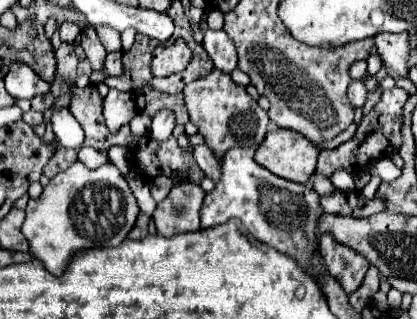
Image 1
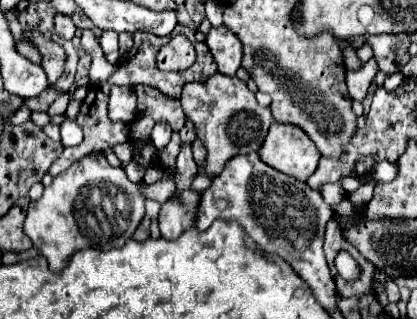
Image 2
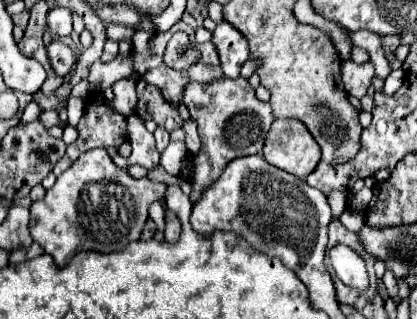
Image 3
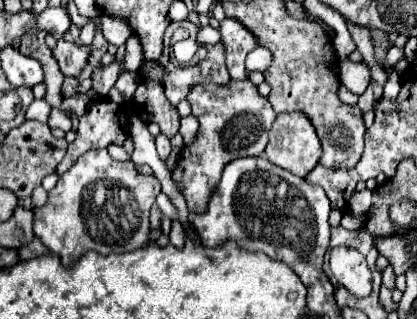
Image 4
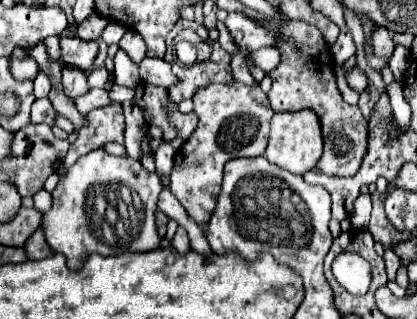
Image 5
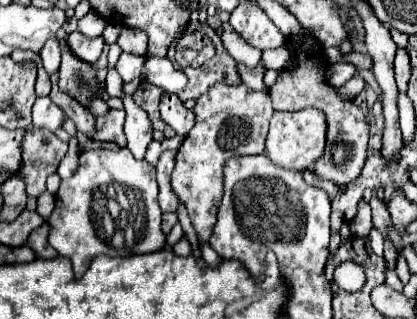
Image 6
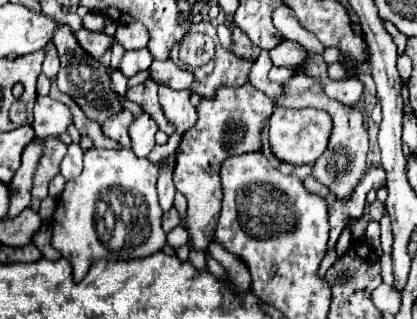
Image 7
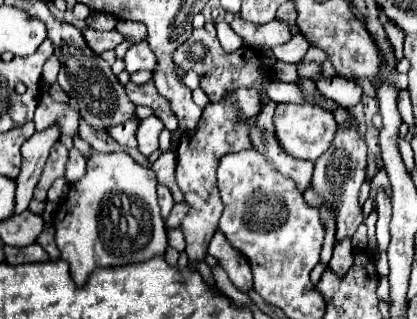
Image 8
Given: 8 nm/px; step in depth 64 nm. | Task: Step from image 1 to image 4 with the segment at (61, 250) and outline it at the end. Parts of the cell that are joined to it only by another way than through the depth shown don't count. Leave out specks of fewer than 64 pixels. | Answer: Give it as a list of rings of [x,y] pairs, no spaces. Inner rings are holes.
[[[92,150],[76,160],[76,164],[60,176],[58,184],[48,192],[48,204],[34,208],[34,234],[48,246],[50,252],[62,258],[62,264],[70,268],[88,250],[98,254],[120,254],[144,248],[150,244],[150,208],[160,194],[160,182],[156,176],[144,176],[136,170],[132,160],[118,162],[110,158],[108,150]]]

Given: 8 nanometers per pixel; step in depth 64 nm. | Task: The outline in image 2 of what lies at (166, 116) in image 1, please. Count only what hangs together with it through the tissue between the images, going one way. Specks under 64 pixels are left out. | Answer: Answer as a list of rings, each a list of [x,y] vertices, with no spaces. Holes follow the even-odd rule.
[[[156,124],[154,130],[152,130],[152,142],[158,150],[162,150],[168,142],[170,142],[170,136],[172,136],[172,128],[168,128],[166,124]]]

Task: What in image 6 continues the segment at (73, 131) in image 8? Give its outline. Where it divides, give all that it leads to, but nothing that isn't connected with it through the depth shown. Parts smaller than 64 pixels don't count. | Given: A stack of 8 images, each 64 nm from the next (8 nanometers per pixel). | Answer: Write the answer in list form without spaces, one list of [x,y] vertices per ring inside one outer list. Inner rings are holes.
[[[48,96],[46,98],[38,98],[34,102],[32,108],[32,126],[34,128],[44,128],[48,132],[56,132],[58,128],[62,128],[66,120],[66,114],[60,106],[56,106]]]

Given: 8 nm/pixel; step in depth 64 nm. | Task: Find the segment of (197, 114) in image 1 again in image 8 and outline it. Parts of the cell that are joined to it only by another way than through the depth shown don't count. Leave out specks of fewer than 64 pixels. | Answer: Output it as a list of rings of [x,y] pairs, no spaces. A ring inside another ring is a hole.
[[[238,88],[228,98],[216,104],[208,104],[202,110],[202,118],[194,130],[186,130],[178,144],[176,160],[176,182],[184,194],[184,200],[190,204],[188,216],[182,220],[182,232],[186,238],[188,268],[196,270],[196,264],[206,258],[208,244],[218,230],[218,220],[222,216],[222,200],[216,188],[216,164],[228,152],[240,152],[250,148],[248,126],[238,122],[238,110],[244,116],[256,116],[260,110],[260,94],[252,88]]]

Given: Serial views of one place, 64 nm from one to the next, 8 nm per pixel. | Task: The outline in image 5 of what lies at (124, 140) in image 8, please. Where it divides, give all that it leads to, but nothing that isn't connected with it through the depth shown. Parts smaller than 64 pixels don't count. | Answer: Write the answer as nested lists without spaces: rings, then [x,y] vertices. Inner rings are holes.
[[[110,104],[104,108],[96,108],[88,112],[86,126],[78,132],[76,142],[70,146],[64,164],[72,166],[80,156],[106,142],[124,144],[124,114],[120,104]]]

